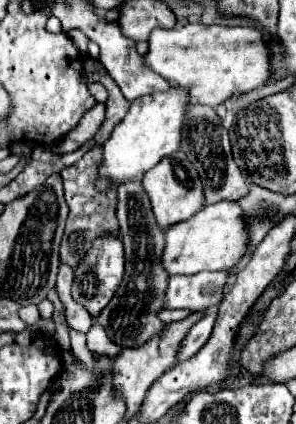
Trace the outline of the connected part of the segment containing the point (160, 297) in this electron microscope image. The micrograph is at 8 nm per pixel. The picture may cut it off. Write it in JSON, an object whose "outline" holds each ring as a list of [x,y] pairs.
{"outline":[[[141,178],[119,184],[117,192],[119,192],[117,220],[121,224],[119,234],[125,250],[125,274],[115,296],[101,312],[99,324],[105,328],[111,342],[115,342],[121,348],[135,348],[149,342],[153,336],[161,334],[163,328],[167,326],[157,316],[165,306],[165,290],[169,284],[169,274],[165,272],[161,262],[165,234],[155,222],[149,196],[141,186]]]}

